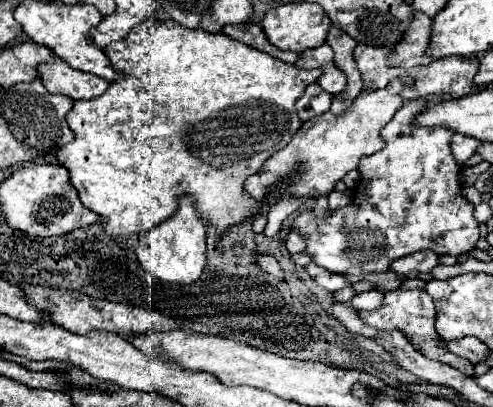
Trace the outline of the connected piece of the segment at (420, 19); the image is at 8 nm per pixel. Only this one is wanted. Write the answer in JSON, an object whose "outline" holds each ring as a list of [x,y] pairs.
{"outline":[[[415,12],[409,30],[405,30],[405,36],[393,46],[389,58],[391,66],[413,68],[429,64],[431,58],[425,54],[429,46],[429,36],[431,36],[431,18],[421,12]]]}

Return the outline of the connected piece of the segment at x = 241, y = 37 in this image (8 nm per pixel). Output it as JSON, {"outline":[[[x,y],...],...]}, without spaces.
{"outline":[[[247,22],[245,26],[225,26],[223,32],[227,36],[231,36],[233,40],[239,40],[239,42],[243,42],[243,44],[255,48],[255,50],[261,50],[261,52],[265,52],[265,54],[269,54],[269,56],[273,56],[277,60],[293,64],[299,58],[297,52],[283,52],[283,50],[277,50],[271,42],[267,42],[265,34],[261,32],[261,28],[257,24]]]}

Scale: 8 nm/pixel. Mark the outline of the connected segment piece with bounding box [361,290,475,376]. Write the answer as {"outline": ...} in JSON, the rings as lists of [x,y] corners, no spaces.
{"outline":[[[393,290],[393,292],[385,292],[385,304],[379,308],[379,310],[373,310],[373,312],[367,312],[363,310],[361,312],[361,318],[365,318],[365,322],[377,330],[401,330],[409,342],[413,342],[413,346],[417,346],[417,350],[421,350],[421,354],[425,354],[427,358],[431,360],[439,360],[439,362],[445,362],[457,370],[461,370],[463,374],[469,374],[469,376],[475,376],[475,366],[461,358],[461,356],[455,356],[451,354],[449,350],[443,348],[443,340],[439,338],[437,330],[435,330],[435,304],[433,300],[429,298],[429,294],[425,294],[425,290]]]}

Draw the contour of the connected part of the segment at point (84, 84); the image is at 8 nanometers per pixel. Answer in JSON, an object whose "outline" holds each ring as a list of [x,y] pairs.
{"outline":[[[53,58],[51,62],[39,64],[37,72],[49,92],[63,94],[73,100],[97,98],[109,86],[109,82],[101,80],[99,76],[93,76],[93,74],[87,74],[81,70],[73,70],[61,58]]]}

